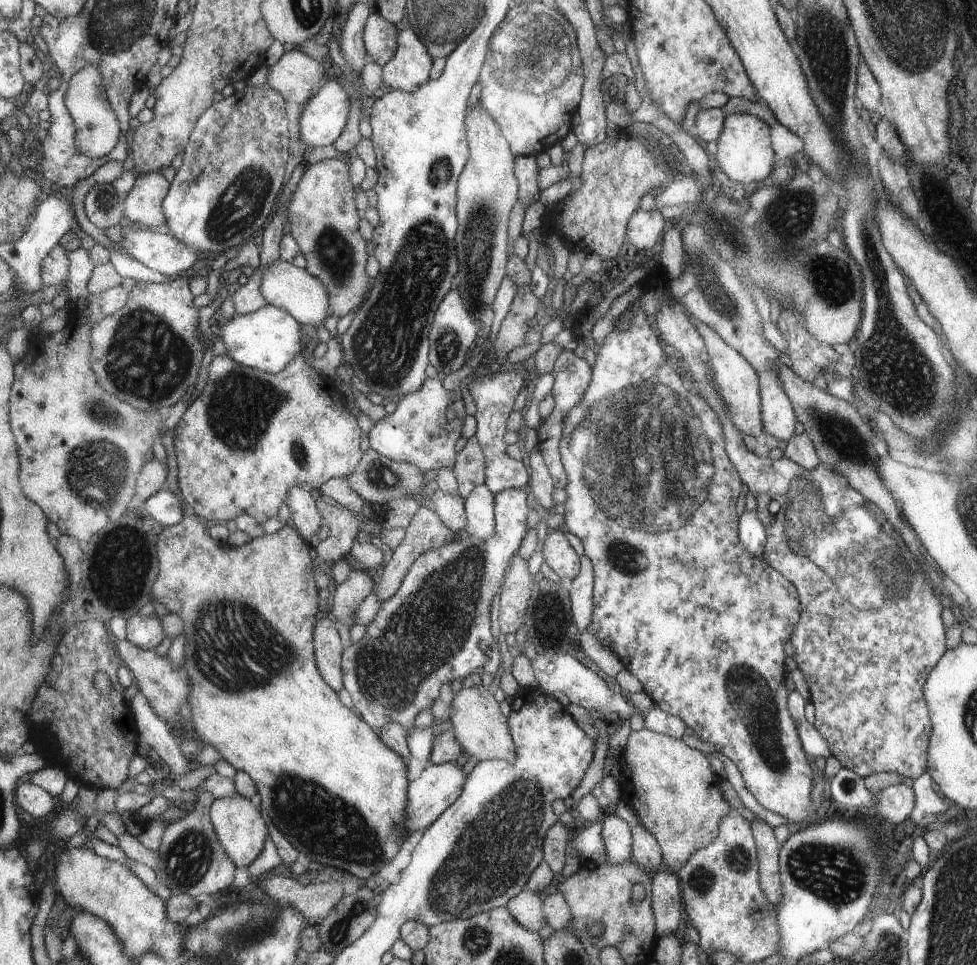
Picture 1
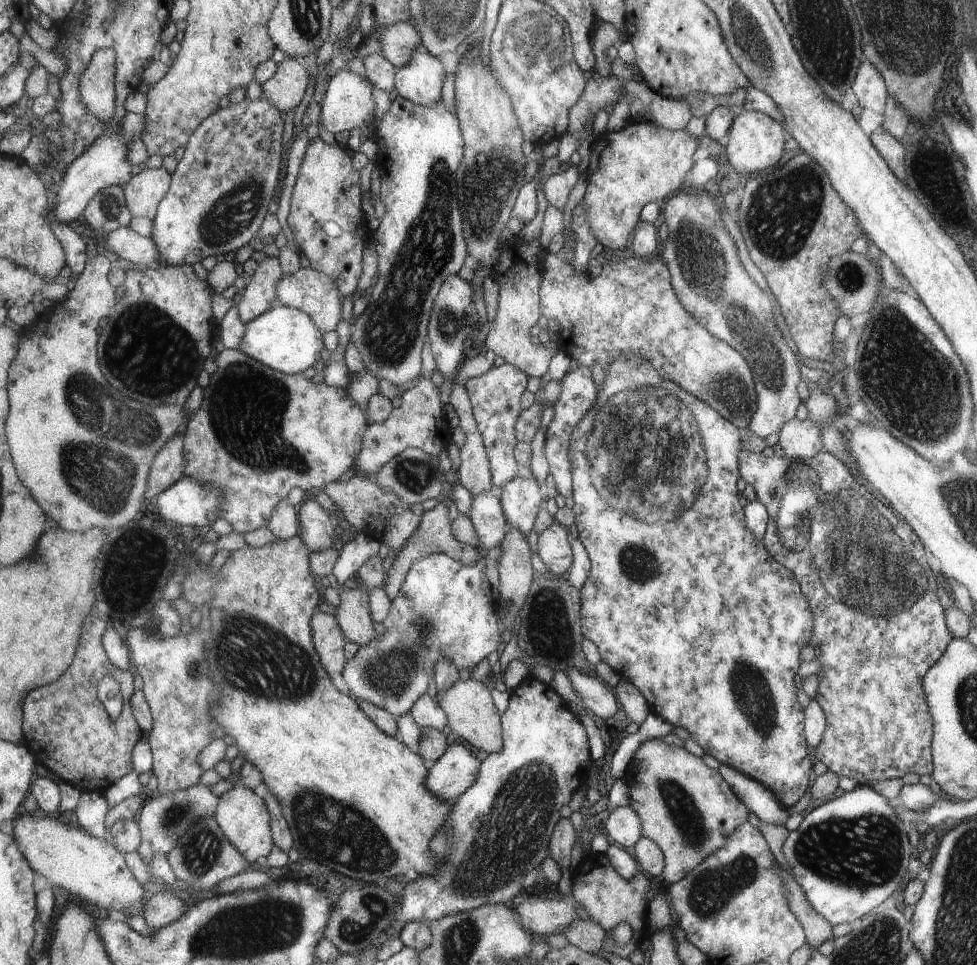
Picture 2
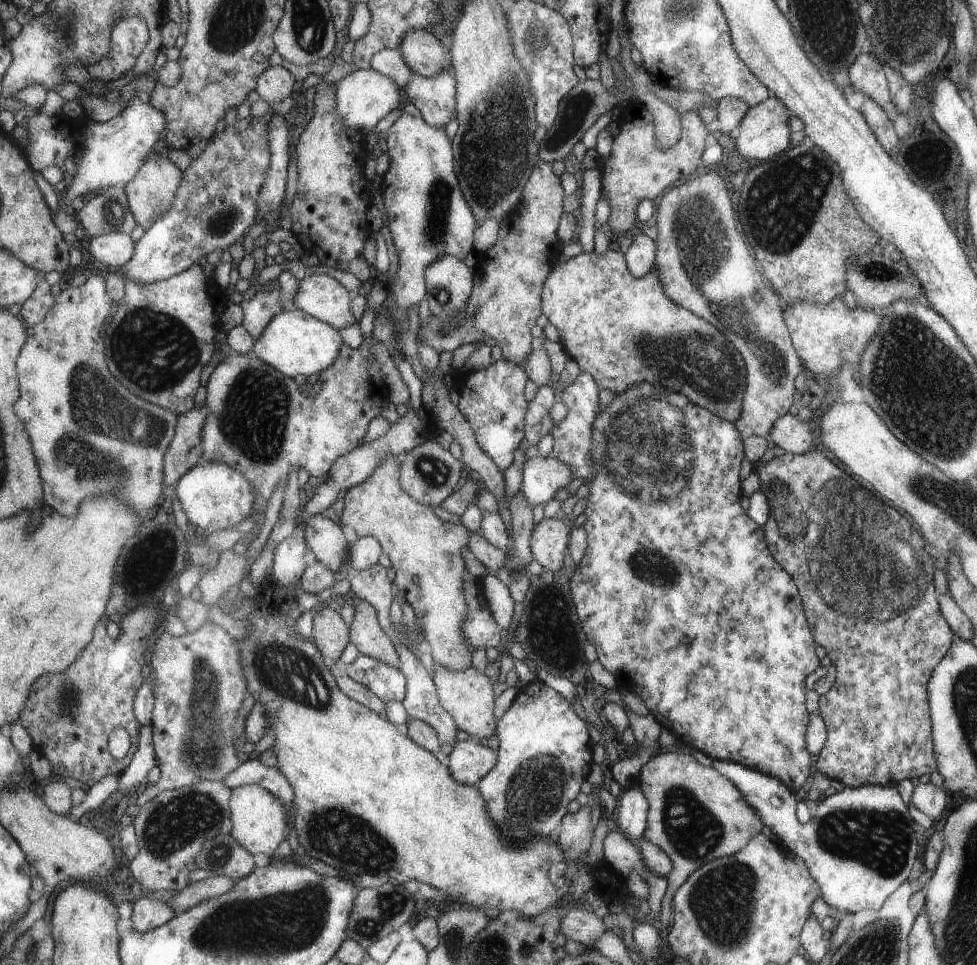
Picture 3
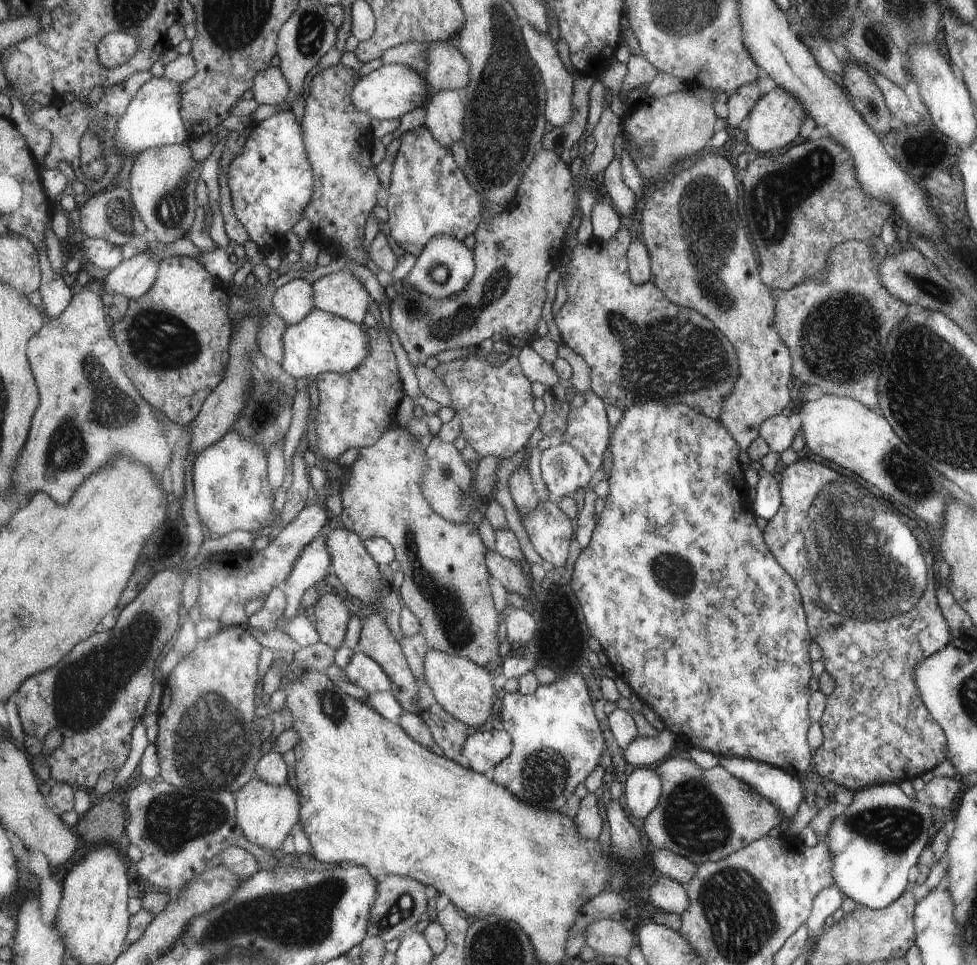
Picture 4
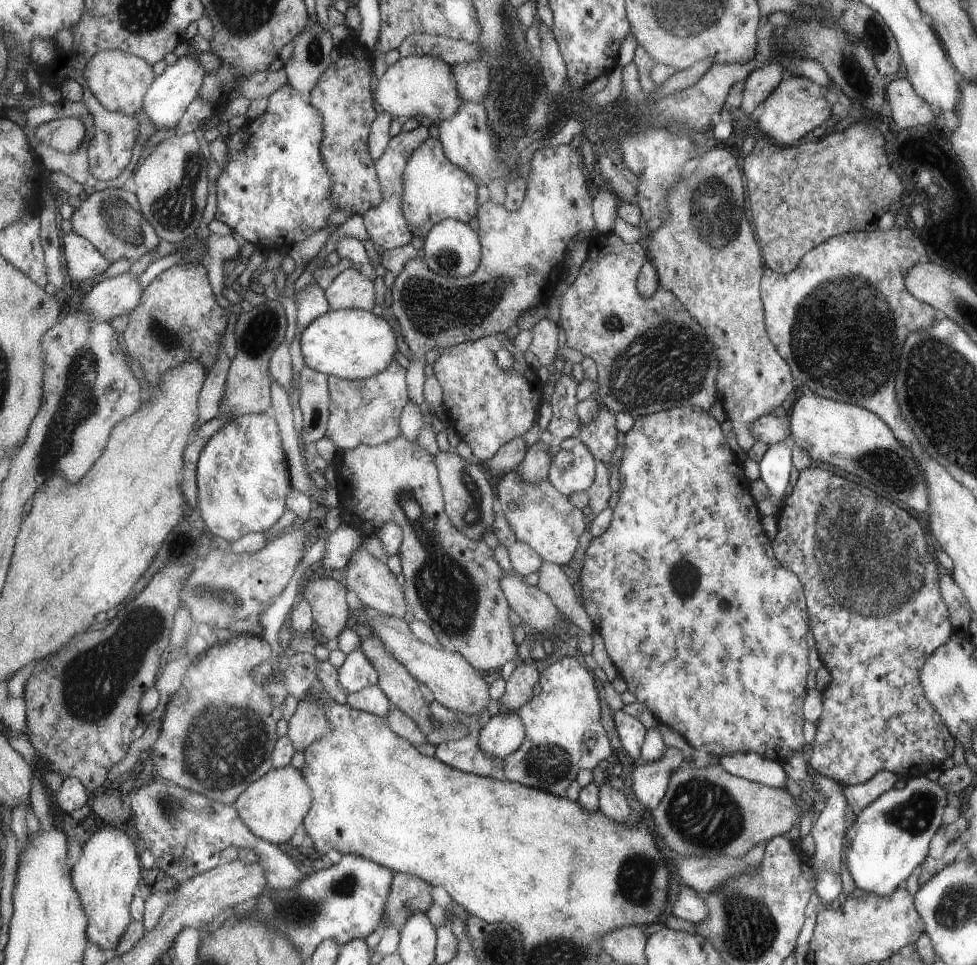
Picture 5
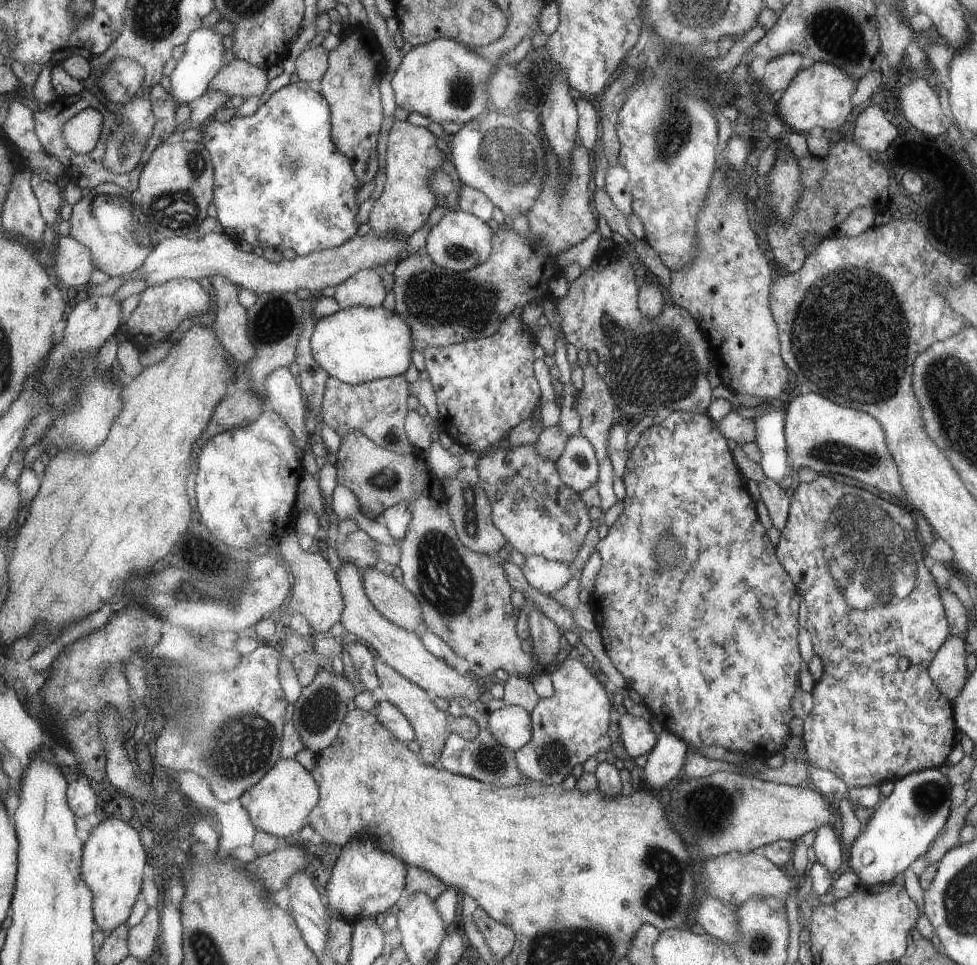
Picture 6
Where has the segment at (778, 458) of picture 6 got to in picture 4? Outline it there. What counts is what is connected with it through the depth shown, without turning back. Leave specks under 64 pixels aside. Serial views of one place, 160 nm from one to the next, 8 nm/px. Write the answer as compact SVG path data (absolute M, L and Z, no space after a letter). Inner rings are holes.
M760 468L754 487L756 493L755 498L753 498L753 514L768 521L778 511L781 504L777 474Z

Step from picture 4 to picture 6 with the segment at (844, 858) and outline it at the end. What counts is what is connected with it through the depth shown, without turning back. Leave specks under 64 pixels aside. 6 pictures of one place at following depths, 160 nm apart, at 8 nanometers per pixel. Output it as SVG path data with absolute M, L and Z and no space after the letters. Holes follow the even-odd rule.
M938 768L906 774L893 783L890 794L881 800L865 830L848 848L849 870L857 874L860 884L867 887L891 883L897 872L905 870L915 856L923 854L935 840L937 830L943 828L949 812L952 785Z

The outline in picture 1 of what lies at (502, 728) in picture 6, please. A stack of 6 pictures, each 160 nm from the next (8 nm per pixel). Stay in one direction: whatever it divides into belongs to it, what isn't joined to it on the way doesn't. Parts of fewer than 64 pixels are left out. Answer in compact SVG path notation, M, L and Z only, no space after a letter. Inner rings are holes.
M451 761L441 764L426 764L425 768L409 785L408 804L404 815L404 833L407 840L415 830L427 828L431 825L453 801L462 793L467 776L461 771L462 761Z

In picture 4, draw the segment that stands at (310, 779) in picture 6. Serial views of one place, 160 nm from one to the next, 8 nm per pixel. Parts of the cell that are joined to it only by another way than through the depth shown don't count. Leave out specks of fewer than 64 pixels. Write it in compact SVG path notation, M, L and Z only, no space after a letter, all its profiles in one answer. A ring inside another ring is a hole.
M255 776L243 789L238 790L236 803L238 808L238 823L245 836L256 845L277 850L287 840L289 832L300 822L301 794L285 783L278 785Z

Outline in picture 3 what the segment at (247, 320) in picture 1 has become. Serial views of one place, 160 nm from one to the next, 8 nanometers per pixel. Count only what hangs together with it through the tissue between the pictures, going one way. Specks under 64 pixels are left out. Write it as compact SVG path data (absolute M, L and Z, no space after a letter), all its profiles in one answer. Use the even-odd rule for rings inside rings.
M291 308L281 311L270 322L264 335L255 341L253 354L288 377L297 378L299 374L307 377L331 368L343 346L343 336L337 327L307 314L304 310Z

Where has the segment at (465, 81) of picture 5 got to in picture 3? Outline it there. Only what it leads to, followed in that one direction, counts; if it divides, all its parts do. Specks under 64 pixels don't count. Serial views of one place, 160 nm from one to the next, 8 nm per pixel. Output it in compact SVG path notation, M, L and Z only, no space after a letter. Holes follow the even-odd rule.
M409 29L403 36L398 49L403 57L404 63L419 76L432 77L439 71L447 68L449 56L447 56L447 40L438 36L436 31L425 31L423 29Z

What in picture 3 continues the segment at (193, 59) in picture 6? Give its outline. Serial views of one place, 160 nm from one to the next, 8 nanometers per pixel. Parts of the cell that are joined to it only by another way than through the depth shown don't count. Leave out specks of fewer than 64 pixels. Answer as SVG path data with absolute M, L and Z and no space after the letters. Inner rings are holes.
M135 98L111 120L104 123L91 122L83 131L86 136L83 142L84 153L74 161L77 174L73 176L73 180L68 178L70 188L65 193L64 204L68 206L79 196L84 199L91 198L94 190L98 190L99 194L106 188L118 186L121 182L127 184L133 180L147 156L155 151L167 121L165 113L154 107L151 100L143 102Z

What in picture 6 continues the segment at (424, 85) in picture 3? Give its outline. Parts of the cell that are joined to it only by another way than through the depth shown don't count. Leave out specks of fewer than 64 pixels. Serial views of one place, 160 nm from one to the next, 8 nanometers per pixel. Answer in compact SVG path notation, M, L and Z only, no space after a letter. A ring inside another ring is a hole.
M492 109L480 119L464 123L464 126L452 136L453 139L449 143L451 160L460 182L483 192L487 199L508 218L526 216L535 196L539 194L537 190L545 175L545 145L540 136L540 124L536 116L526 110L516 111L513 114Z

